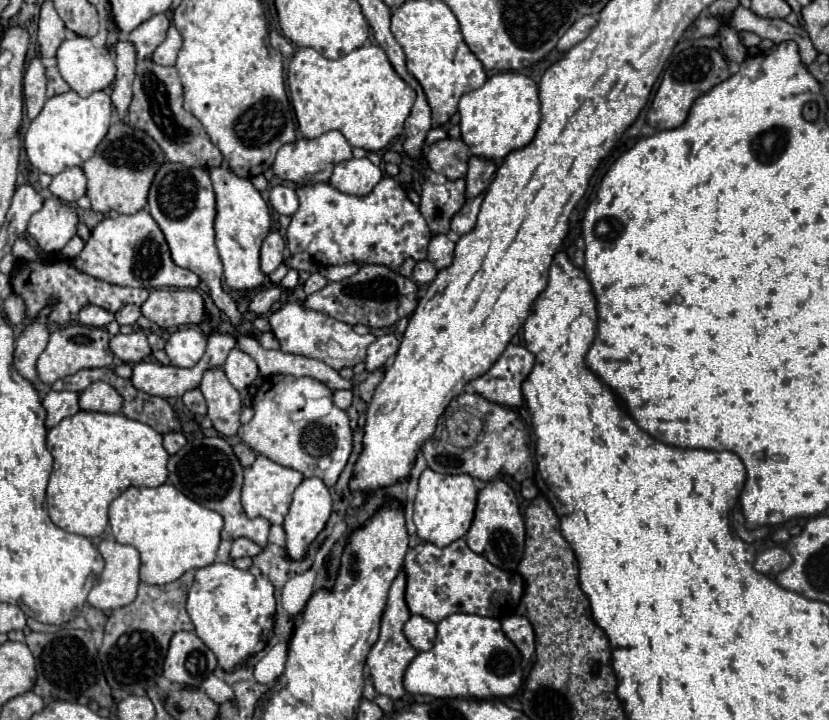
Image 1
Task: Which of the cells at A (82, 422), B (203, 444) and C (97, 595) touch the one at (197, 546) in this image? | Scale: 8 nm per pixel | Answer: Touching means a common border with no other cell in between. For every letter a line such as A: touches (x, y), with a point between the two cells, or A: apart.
A: touches (124, 491)
B: touches (201, 505)
C: touches (135, 549)

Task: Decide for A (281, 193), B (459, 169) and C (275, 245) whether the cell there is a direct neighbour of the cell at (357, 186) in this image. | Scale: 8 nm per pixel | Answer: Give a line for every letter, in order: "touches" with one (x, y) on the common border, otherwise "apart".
A: apart
B: apart
C: apart

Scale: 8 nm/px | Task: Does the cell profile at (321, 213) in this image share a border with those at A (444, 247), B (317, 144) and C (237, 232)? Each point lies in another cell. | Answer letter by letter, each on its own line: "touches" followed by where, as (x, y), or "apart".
A: touches (427, 246)
B: touches (310, 182)
C: apart

